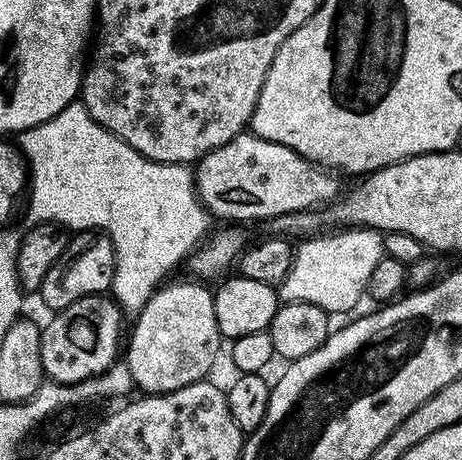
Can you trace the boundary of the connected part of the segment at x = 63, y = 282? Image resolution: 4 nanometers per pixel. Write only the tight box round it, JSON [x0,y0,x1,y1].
[37,231,115,312]

